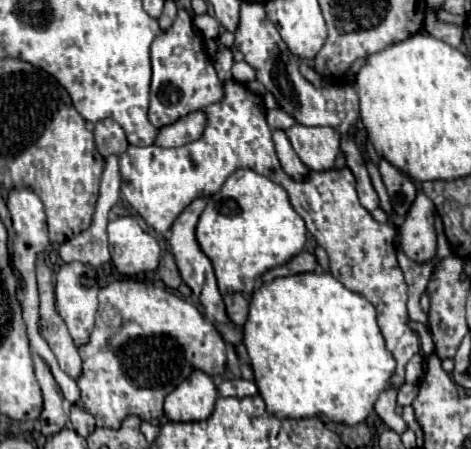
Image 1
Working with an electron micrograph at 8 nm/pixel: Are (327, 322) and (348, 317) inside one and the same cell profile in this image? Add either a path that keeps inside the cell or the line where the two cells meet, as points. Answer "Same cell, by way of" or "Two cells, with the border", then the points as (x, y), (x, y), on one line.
Same cell, by way of (327, 321)

